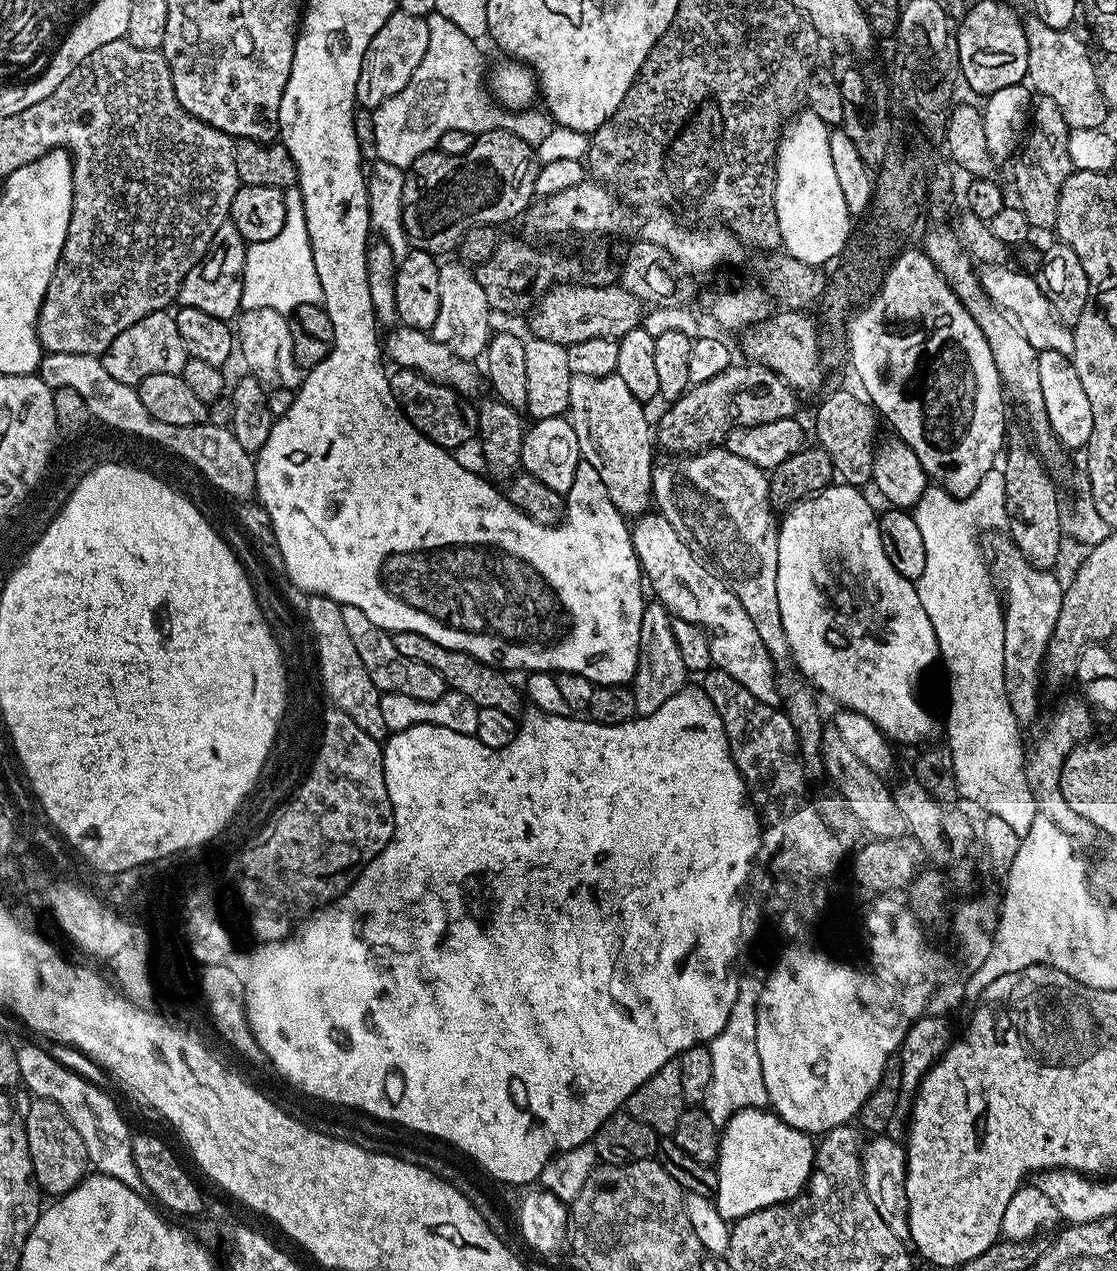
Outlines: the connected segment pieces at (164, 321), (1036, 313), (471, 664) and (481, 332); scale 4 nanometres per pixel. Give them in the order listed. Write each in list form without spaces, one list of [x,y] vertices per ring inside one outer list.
[[[165,310],[146,314],[134,326],[122,330],[114,342],[102,353],[102,359],[106,366],[106,374],[123,384],[138,385],[142,378],[150,374],[180,374],[188,361],[188,351],[178,335],[176,317],[171,311]]]
[[[989,264],[979,269],[978,277],[985,294],[996,303],[1001,312],[1010,317],[1012,323],[1022,330],[1022,334],[1026,334],[1026,342],[1030,342],[1030,346],[1034,346],[1037,352],[1058,350],[1058,354],[1071,356],[1074,350],[1073,329],[1056,317],[1056,312],[1050,306],[1046,294],[1042,294],[1039,279],[1035,275],[1028,275],[1012,266]]]
[[[398,632],[392,636],[392,641],[394,650],[398,650],[398,654],[402,654],[402,658],[414,658],[414,662],[422,662],[425,666],[430,666],[430,670],[438,670],[438,674],[442,674],[444,683],[449,689],[466,694],[466,698],[470,698],[470,702],[474,702],[481,709],[502,710],[511,716],[516,716],[521,711],[521,689],[517,685],[516,689],[504,677],[507,675],[501,669],[490,664],[483,664],[470,654],[462,654],[458,650],[446,650],[446,646],[438,646],[438,642],[430,642],[430,638],[426,638],[422,634]]]
[[[463,262],[456,264],[440,264],[438,274],[438,306],[440,313],[430,329],[432,339],[442,342],[454,354],[464,360],[475,361],[483,357],[489,340],[494,335],[494,327],[488,321],[490,305],[486,298],[486,290],[480,285],[477,273]]]

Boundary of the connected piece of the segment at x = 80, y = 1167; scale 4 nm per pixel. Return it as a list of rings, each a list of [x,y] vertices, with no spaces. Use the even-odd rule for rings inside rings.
[[[39,1098],[31,1101],[25,1112],[22,1112],[22,1131],[26,1134],[26,1142],[32,1159],[32,1175],[41,1191],[49,1197],[65,1196],[72,1192],[85,1176],[89,1175],[90,1165],[86,1154],[86,1142],[82,1142],[82,1134],[74,1130],[74,1122],[66,1118],[62,1106],[49,1100]]]

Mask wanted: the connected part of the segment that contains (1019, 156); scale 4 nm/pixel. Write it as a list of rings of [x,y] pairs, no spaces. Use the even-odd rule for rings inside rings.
[[[1043,98],[1035,101],[1034,111],[1030,116],[1030,131],[1011,161],[1012,176],[1016,179],[1016,192],[1020,195],[1018,207],[1026,214],[1029,229],[1052,230],[1056,227],[1060,191],[1066,178],[1074,171],[1072,159],[1068,153],[1069,131],[1068,123],[1062,118],[1062,110],[1058,110],[1054,102]]]

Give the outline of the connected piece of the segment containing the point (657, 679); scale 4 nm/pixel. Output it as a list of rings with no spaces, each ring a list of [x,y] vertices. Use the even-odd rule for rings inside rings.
[[[659,602],[645,603],[642,614],[642,634],[640,635],[640,657],[636,673],[630,685],[634,694],[634,706],[637,716],[649,716],[654,710],[662,710],[669,698],[681,692],[689,679],[688,668],[682,662],[682,654],[678,651],[678,642],[674,642],[672,629],[673,617],[667,608]]]

